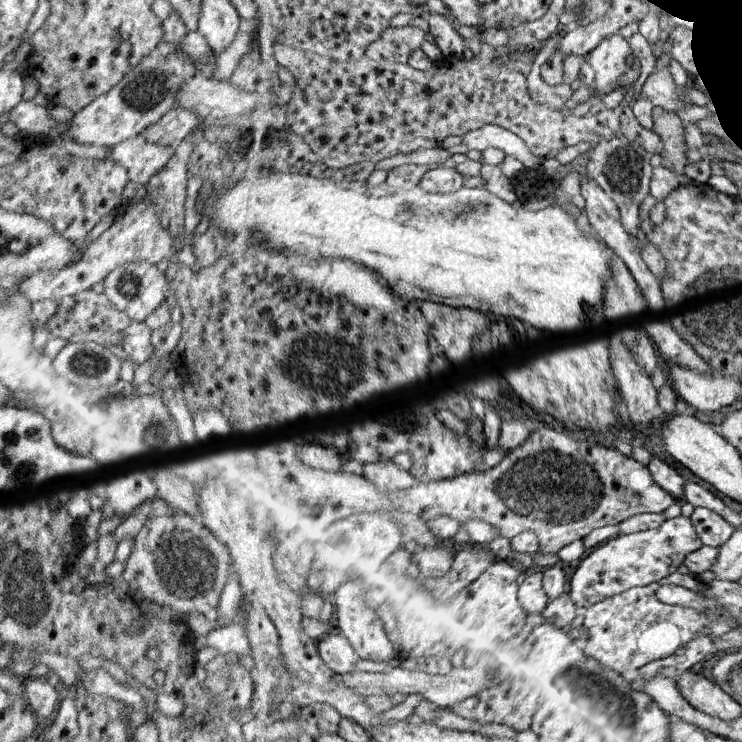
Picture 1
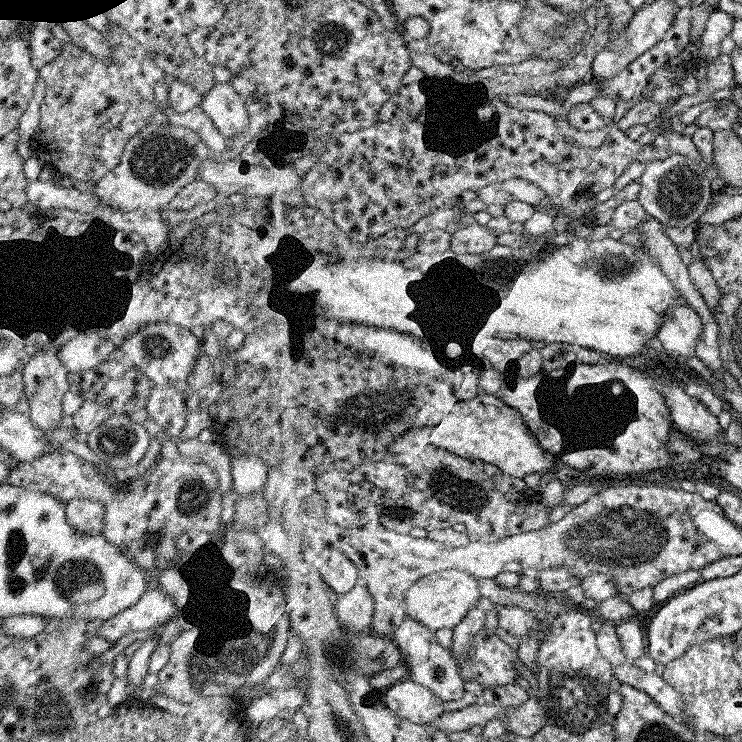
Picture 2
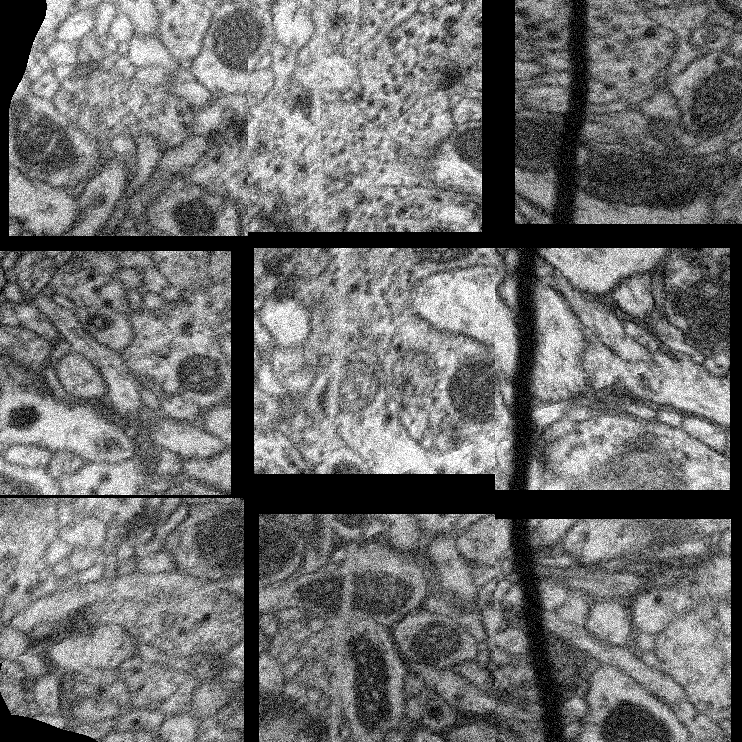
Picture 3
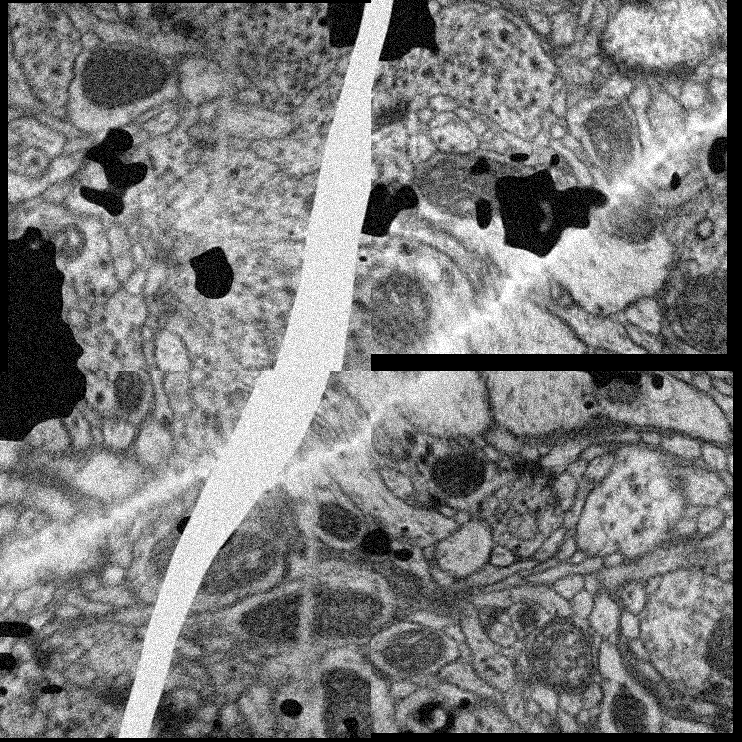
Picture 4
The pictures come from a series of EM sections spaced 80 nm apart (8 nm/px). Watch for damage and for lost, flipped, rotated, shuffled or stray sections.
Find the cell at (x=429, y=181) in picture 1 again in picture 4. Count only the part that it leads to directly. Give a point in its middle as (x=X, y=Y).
(x=457, y=139)

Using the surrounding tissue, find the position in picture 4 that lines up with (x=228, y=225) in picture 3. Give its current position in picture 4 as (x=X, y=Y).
(x=100, y=251)

